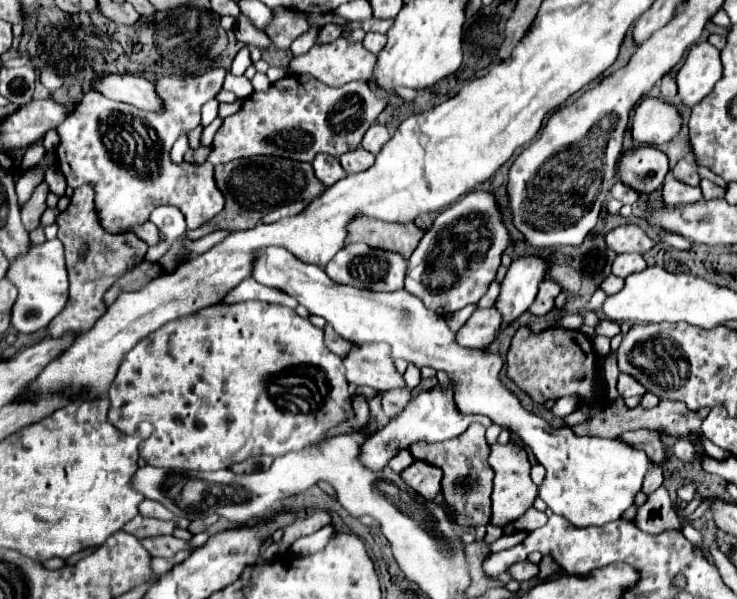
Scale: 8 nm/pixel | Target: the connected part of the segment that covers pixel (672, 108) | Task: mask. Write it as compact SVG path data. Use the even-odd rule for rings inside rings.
M646 96L636 104L630 120L630 132L636 146L662 146L678 136L682 128L682 116L676 102L676 98L666 100L664 96Z

